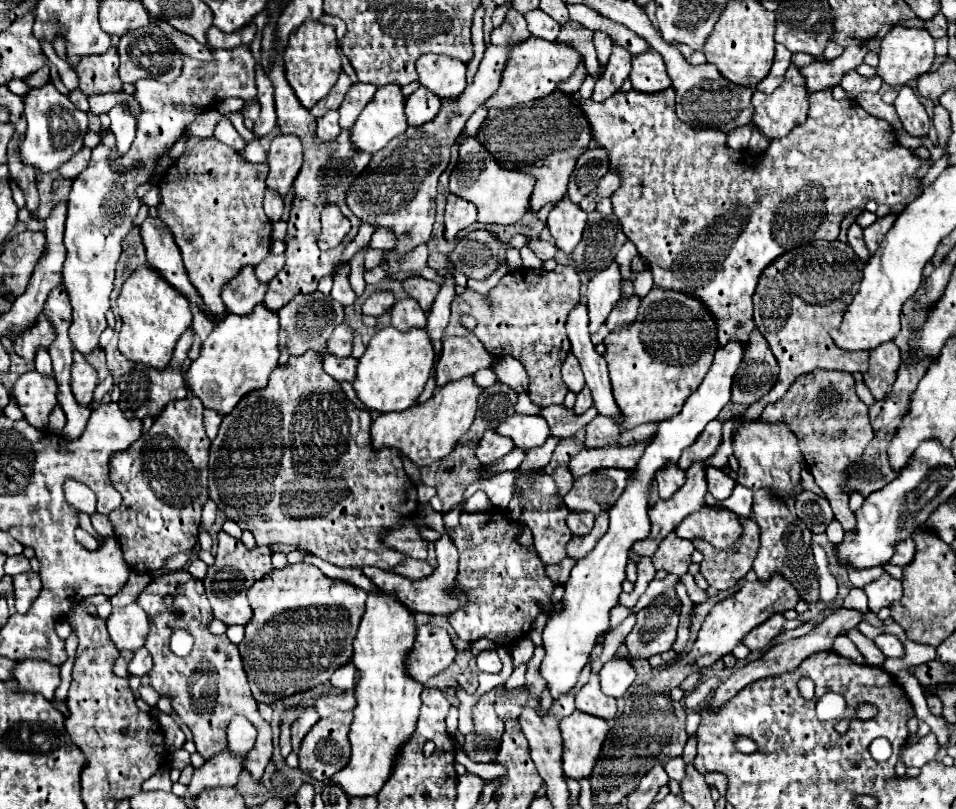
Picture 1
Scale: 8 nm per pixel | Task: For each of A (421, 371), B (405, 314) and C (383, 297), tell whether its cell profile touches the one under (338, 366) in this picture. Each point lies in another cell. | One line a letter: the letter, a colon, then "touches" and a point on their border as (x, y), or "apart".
A: touches (355, 372)
B: apart
C: apart

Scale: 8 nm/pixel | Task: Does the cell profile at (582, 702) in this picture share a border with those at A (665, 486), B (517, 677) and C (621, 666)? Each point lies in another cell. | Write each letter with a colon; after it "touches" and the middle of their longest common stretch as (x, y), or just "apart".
A: apart
B: apart
C: touches (600, 688)

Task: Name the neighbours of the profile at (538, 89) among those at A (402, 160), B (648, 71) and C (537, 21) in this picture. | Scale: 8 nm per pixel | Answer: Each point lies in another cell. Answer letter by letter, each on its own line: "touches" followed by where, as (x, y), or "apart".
A: touches (502, 74)
B: apart
C: touches (543, 38)

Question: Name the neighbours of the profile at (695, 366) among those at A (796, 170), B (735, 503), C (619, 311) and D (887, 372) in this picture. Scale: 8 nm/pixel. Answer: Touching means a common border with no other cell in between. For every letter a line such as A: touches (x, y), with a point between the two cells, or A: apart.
A: touches (698, 298)
B: apart
C: touches (631, 320)
D: apart

